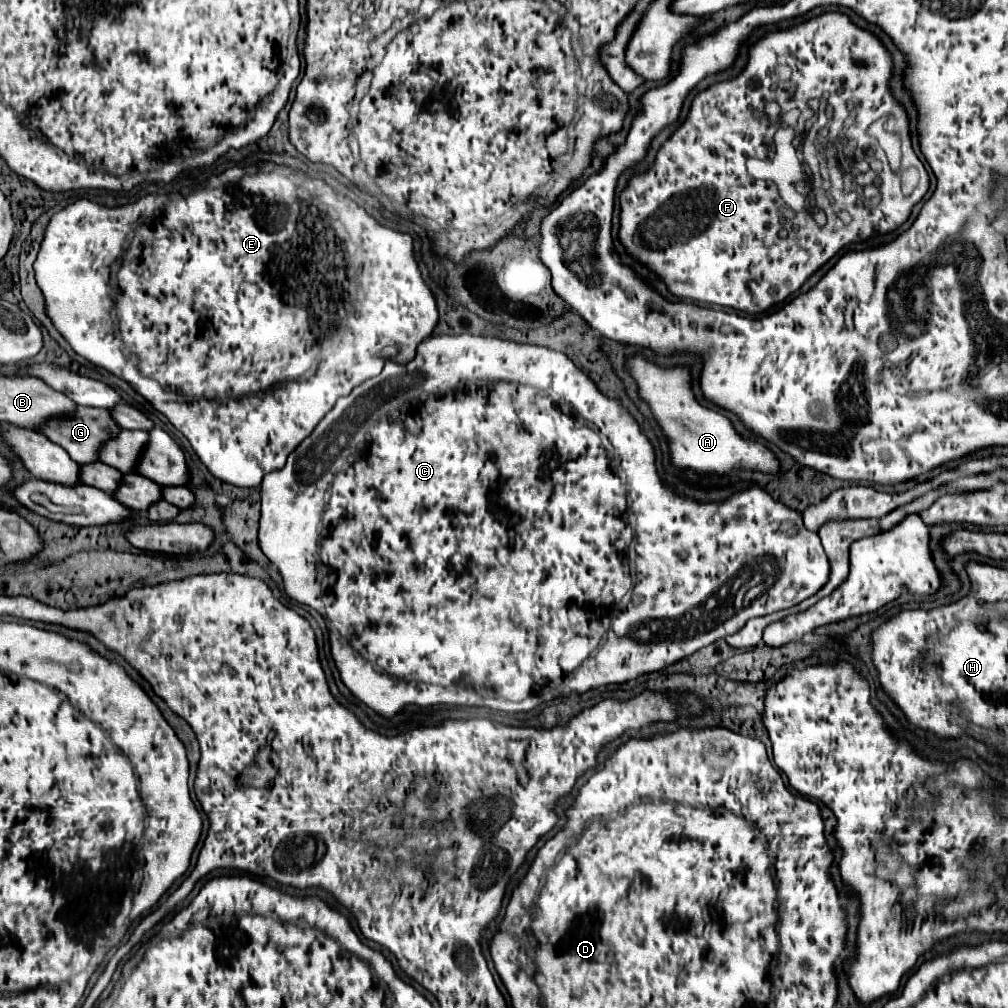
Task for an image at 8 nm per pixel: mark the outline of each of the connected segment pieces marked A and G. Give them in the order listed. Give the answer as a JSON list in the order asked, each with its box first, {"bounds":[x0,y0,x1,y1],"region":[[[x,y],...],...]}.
[{"bounds":[629,356,779,474],"region":[[[633,356],[629,360],[629,372],[639,384],[639,394],[651,406],[659,426],[671,444],[671,460],[675,466],[693,468],[697,472],[719,472],[727,474],[733,468],[751,468],[761,472],[777,472],[779,462],[775,456],[761,444],[747,442],[741,438],[727,416],[699,406],[691,392],[689,370],[687,368],[659,368],[647,362],[643,356]]]},{"bounds":[37,406,121,464],"region":[[[75,406],[73,412],[69,412],[69,414],[55,416],[55,418],[45,418],[45,422],[41,422],[41,426],[37,430],[43,436],[47,436],[51,442],[61,444],[63,450],[67,450],[67,454],[77,464],[81,464],[81,462],[97,460],[97,450],[99,450],[101,442],[113,438],[121,428],[113,422],[113,418],[109,418],[107,410],[91,408],[91,406]]]}]

